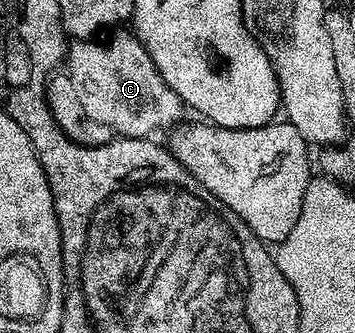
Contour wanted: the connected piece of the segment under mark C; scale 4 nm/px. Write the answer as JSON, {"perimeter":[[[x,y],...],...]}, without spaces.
{"perimeter":[[[115,37],[112,41],[103,39],[75,39],[70,42],[65,58],[65,69],[71,76],[71,85],[79,96],[79,105],[83,113],[95,125],[104,125],[108,134],[119,137],[142,137],[155,135],[158,129],[170,130],[180,124],[182,113],[185,113],[183,100],[171,90],[169,83],[161,77],[161,71],[153,63],[149,51],[140,43],[138,37]]]}

